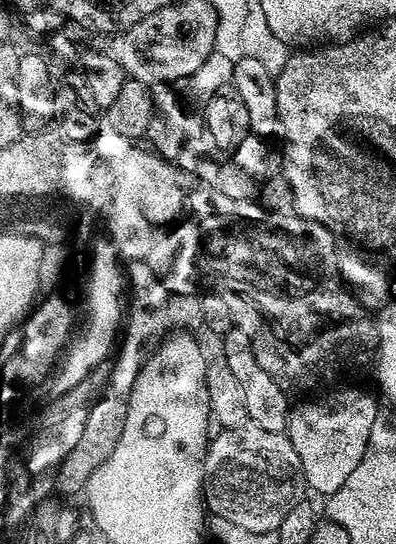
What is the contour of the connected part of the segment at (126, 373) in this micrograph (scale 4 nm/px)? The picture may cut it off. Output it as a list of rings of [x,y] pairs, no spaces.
[[[130,261],[127,265],[127,316],[124,318],[123,336],[119,341],[119,349],[129,356],[129,365],[121,357],[112,358],[111,379],[109,389],[112,396],[128,398],[131,387],[135,387],[135,379],[139,379],[139,371],[145,360],[153,354],[154,349],[174,332],[175,325],[169,321],[178,321],[178,326],[193,327],[201,319],[201,303],[196,296],[187,293],[173,293],[147,267],[147,263]]]

